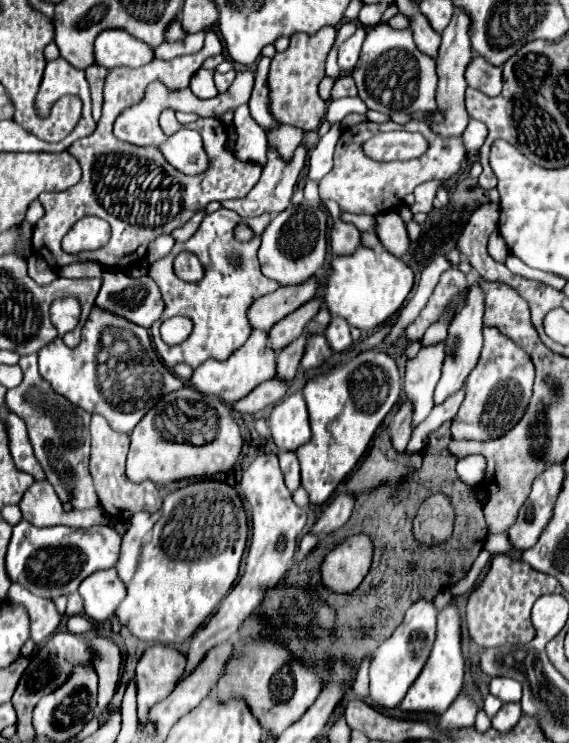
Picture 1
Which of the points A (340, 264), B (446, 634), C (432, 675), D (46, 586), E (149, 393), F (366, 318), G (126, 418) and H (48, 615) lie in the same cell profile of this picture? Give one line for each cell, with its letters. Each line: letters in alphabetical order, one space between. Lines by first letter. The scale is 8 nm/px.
A F
B C
D
E G
H

